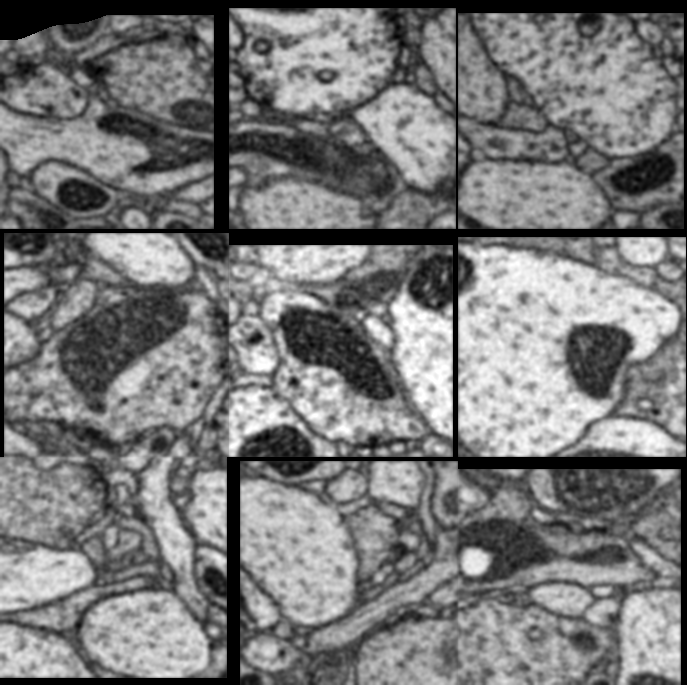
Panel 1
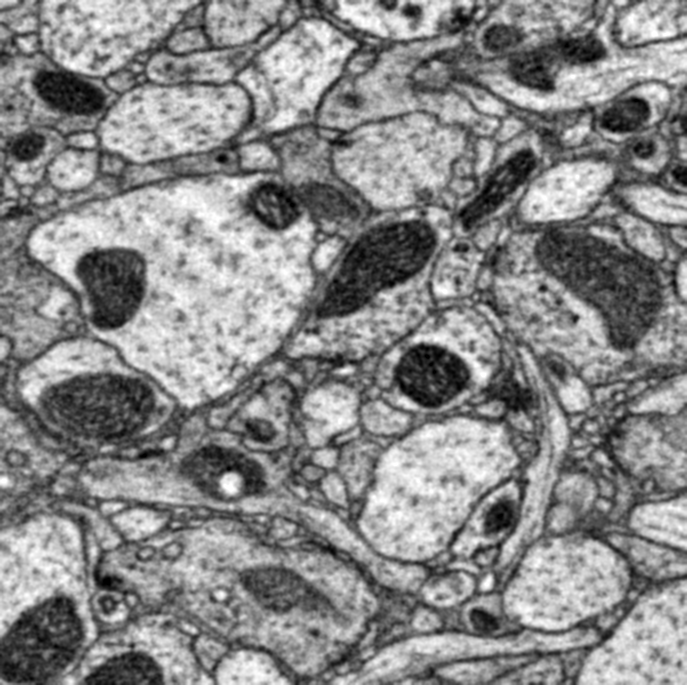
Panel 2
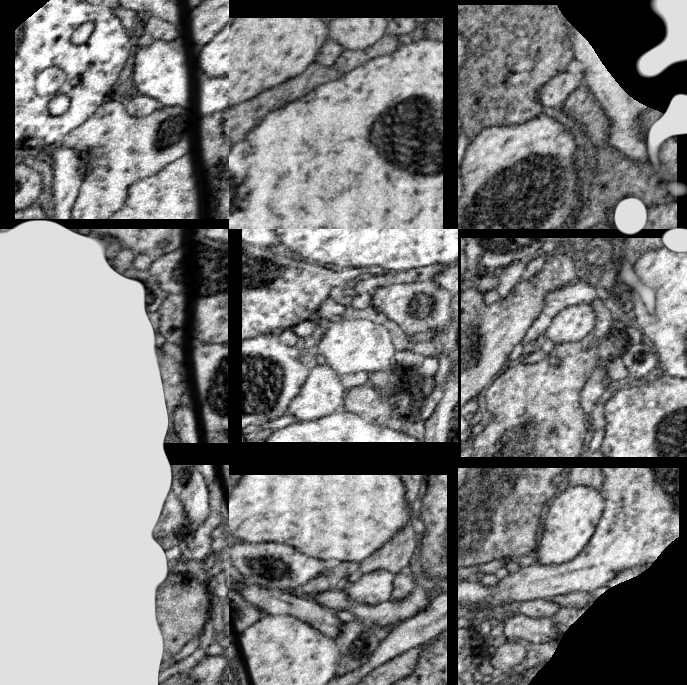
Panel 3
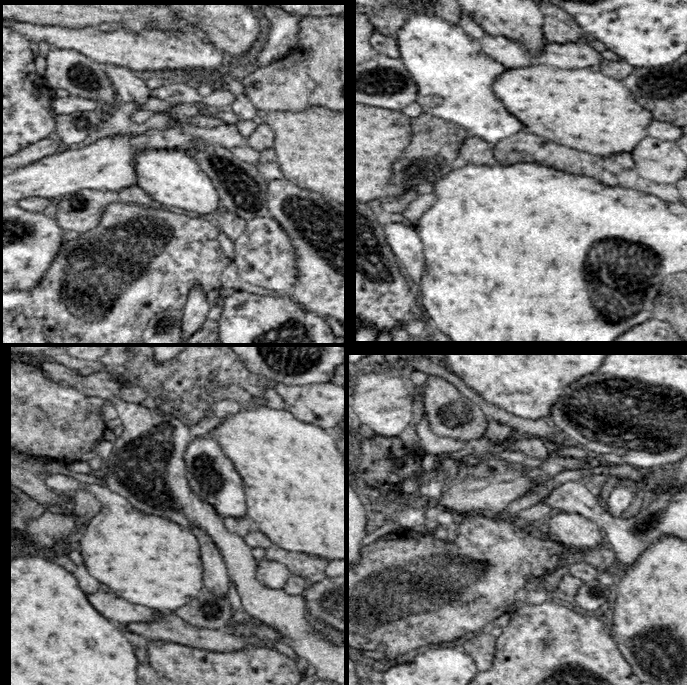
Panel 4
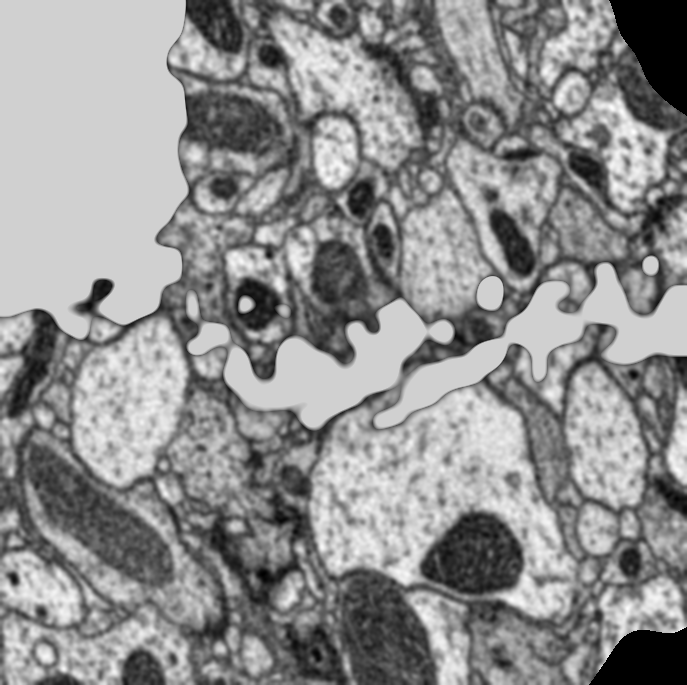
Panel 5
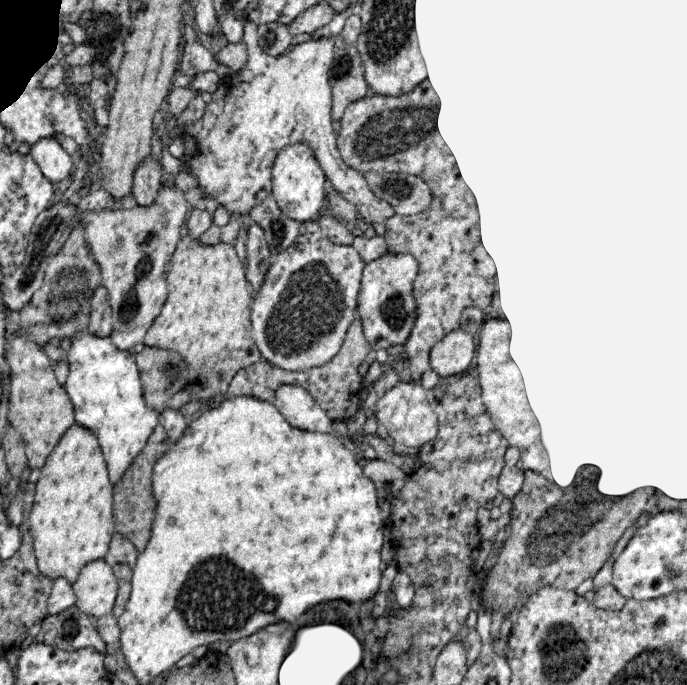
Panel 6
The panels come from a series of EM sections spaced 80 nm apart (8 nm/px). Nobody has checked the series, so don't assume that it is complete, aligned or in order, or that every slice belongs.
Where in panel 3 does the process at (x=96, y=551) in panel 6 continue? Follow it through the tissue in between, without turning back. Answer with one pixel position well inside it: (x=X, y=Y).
(x=270, y=44)

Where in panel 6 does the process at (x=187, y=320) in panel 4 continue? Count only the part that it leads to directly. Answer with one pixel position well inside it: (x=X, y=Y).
(x=275, y=101)

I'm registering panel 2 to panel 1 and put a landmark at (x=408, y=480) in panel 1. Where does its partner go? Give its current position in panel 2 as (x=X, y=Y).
(x=319, y=411)

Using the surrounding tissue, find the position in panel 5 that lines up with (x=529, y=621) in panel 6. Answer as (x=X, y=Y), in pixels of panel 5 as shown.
(x=174, y=632)

